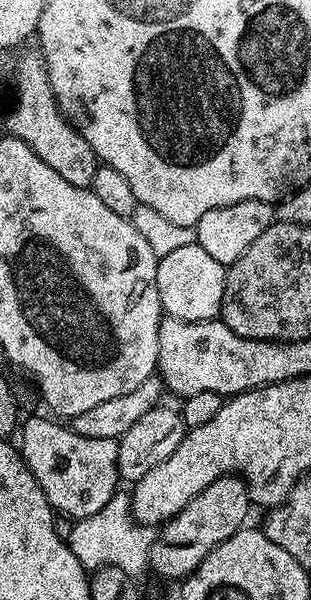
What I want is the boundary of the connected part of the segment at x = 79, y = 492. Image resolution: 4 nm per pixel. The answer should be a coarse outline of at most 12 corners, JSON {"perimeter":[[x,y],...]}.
{"perimeter":[[29,419],[17,449],[56,515],[101,512],[118,441]]}

